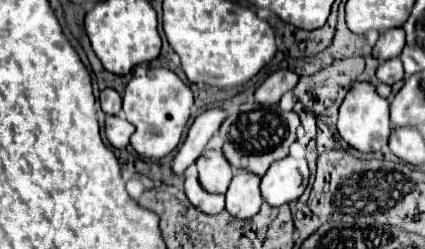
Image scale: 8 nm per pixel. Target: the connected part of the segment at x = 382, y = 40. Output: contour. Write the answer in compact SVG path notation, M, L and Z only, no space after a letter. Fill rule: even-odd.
M392 28L392 30L386 30L380 34L376 46L372 48L372 56L378 60L378 62L386 62L394 56L400 56L402 48L404 48L404 30L402 28Z

